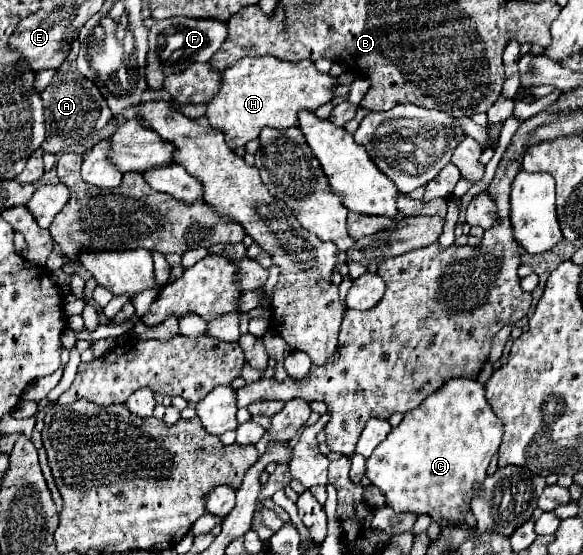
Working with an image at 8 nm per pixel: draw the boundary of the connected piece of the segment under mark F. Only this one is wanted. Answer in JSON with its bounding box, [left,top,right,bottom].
[146,16,228,90]

